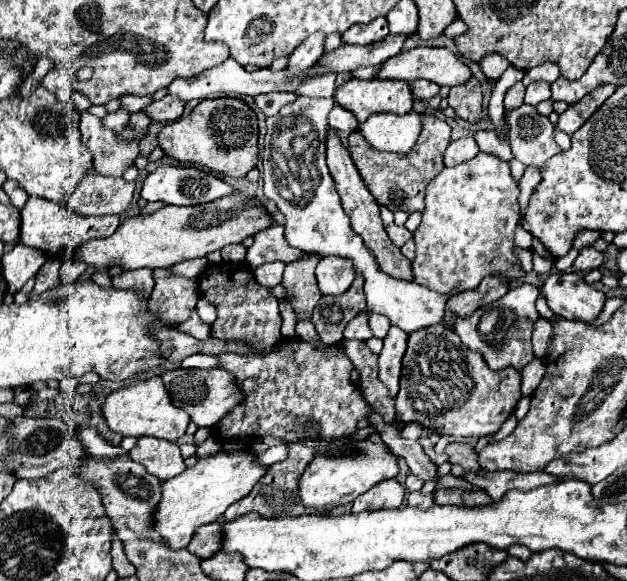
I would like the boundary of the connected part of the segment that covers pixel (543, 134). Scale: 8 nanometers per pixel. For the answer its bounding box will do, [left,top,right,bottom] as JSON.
[507,107,561,167]

